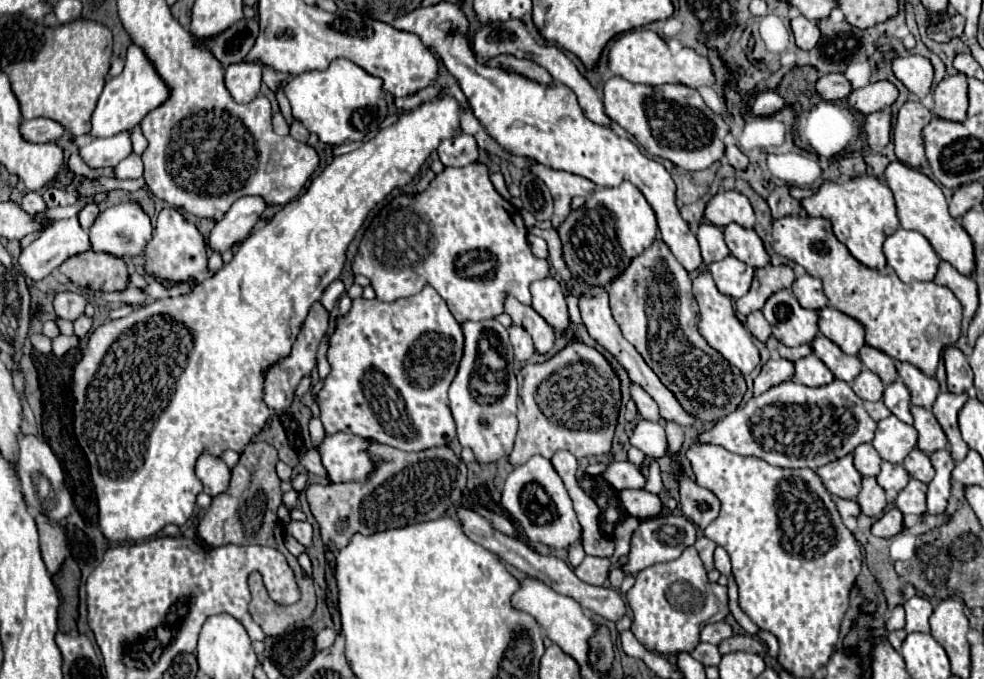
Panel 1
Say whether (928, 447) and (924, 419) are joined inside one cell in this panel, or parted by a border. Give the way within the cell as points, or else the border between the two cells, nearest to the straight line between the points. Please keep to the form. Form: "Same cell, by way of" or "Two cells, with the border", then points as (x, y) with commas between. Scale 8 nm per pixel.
Same cell, by way of (926, 433)

